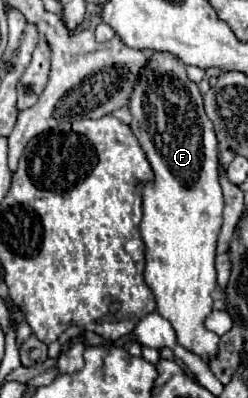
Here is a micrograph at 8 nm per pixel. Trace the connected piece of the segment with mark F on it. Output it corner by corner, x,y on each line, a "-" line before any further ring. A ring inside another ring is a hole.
153,54
151,62
143,70
143,78
139,78
135,86
129,110
133,114
131,130
155,172
153,184
139,186
143,196
143,220
139,230
147,258
145,282
155,294
157,312
171,322
177,334
177,344
209,364
219,356
219,336
205,328
205,318
213,312
213,290
217,288
215,244
223,222
223,194
217,176
217,138
211,120
203,110
203,96
199,94
197,84
185,76
185,66
177,58
171,58
171,54

